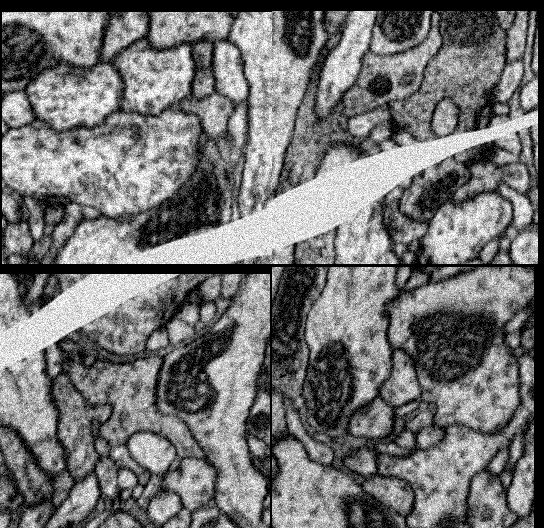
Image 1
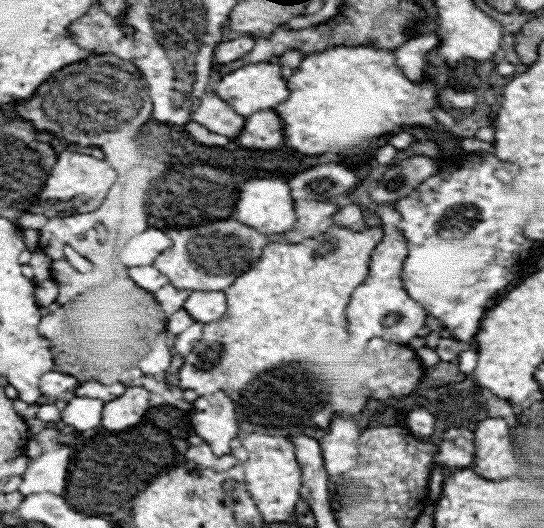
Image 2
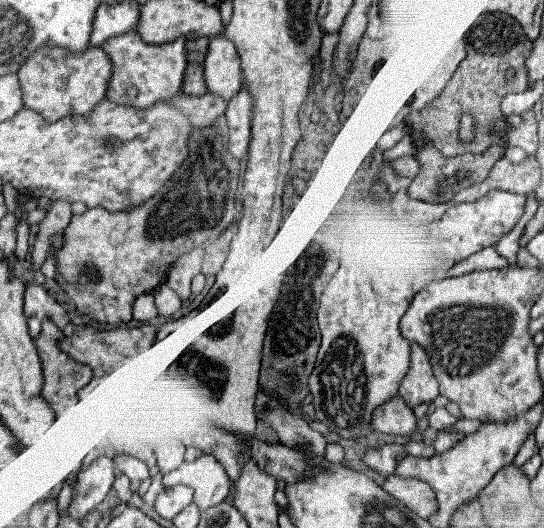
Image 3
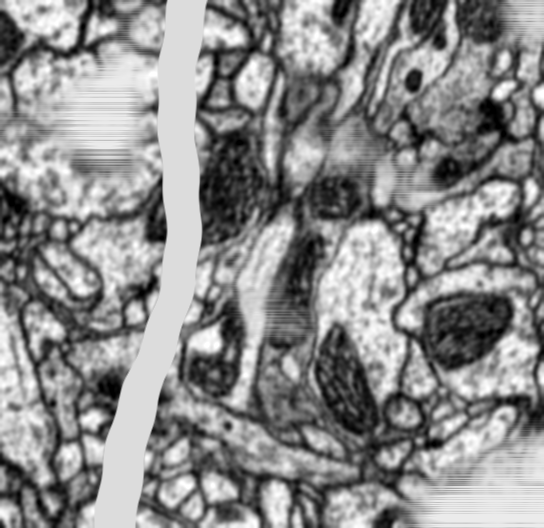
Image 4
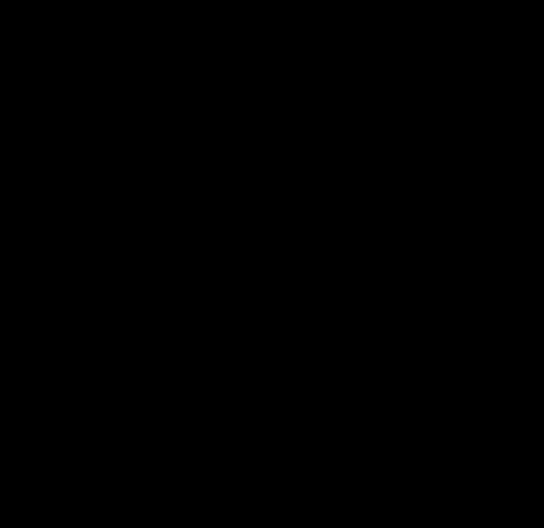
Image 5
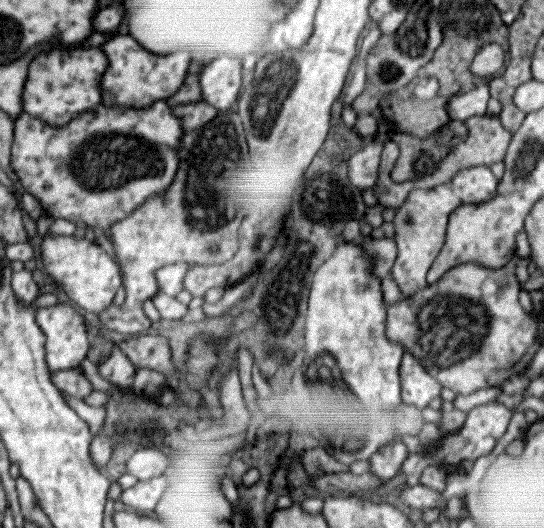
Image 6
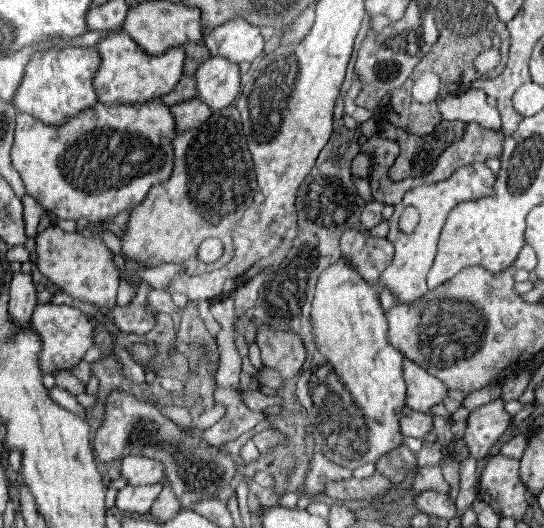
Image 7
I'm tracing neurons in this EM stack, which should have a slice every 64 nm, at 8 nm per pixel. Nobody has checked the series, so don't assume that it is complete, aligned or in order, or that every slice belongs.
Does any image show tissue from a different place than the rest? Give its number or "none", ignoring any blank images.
2

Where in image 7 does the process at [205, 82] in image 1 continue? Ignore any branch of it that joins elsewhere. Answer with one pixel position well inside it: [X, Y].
[186, 91]

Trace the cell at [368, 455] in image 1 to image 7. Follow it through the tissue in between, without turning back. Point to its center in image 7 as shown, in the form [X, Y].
[398, 466]

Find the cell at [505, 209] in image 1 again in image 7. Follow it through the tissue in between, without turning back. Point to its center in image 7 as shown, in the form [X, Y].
[406, 278]

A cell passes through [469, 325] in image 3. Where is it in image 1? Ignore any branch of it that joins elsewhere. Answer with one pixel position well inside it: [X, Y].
[455, 332]

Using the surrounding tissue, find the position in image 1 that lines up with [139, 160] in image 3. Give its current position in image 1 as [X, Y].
[145, 165]

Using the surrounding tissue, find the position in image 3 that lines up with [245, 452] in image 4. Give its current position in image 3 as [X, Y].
[236, 458]

